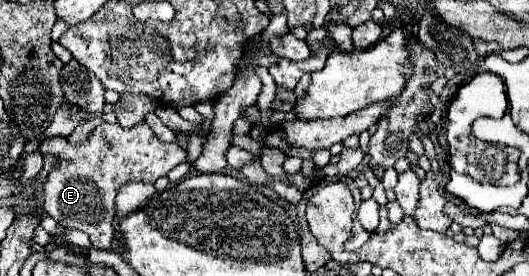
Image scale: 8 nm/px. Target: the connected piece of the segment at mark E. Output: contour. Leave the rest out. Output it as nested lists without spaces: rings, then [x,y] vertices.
[[[104,121],[80,145],[72,145],[66,137],[48,137],[38,151],[56,159],[56,165],[44,183],[44,213],[66,229],[88,233],[92,247],[104,251],[112,247],[114,239],[114,199],[120,185],[128,181],[154,183],[158,177],[168,175],[178,163],[186,161],[186,151],[180,149],[178,143],[158,141],[146,123],[124,129],[118,123],[110,125]]]

